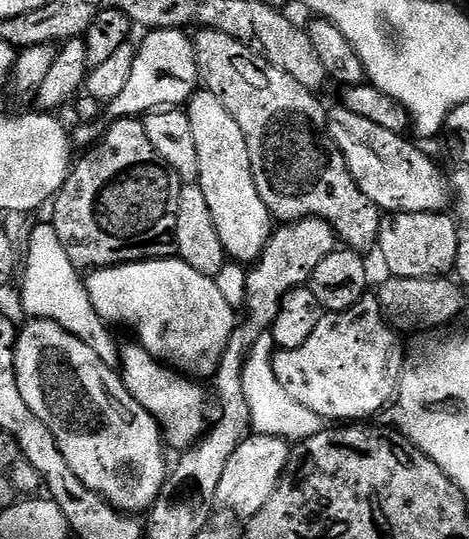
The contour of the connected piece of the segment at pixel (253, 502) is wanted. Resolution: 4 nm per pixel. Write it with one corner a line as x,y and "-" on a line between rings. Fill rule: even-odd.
250,434
242,439
241,444
227,457
227,469
223,472
223,477
219,480
217,490
217,507
226,507
233,515
238,515
241,521
248,519
271,498
271,493
279,485
282,473
289,460
290,444
284,439
274,435

